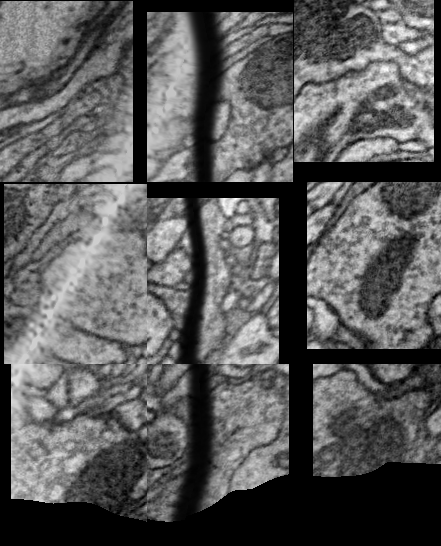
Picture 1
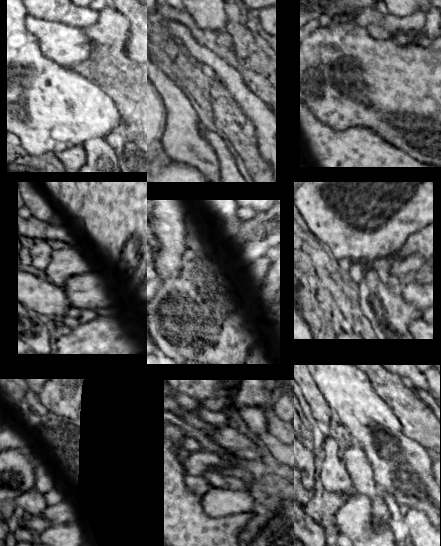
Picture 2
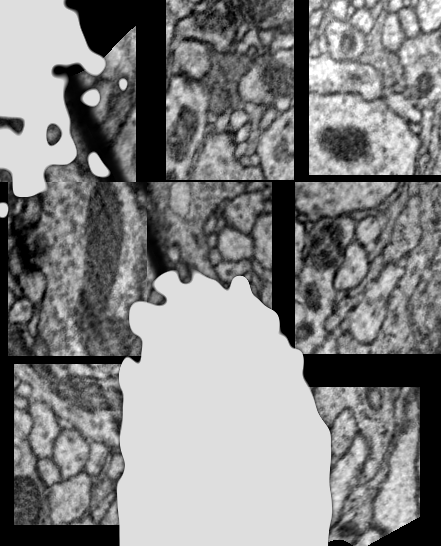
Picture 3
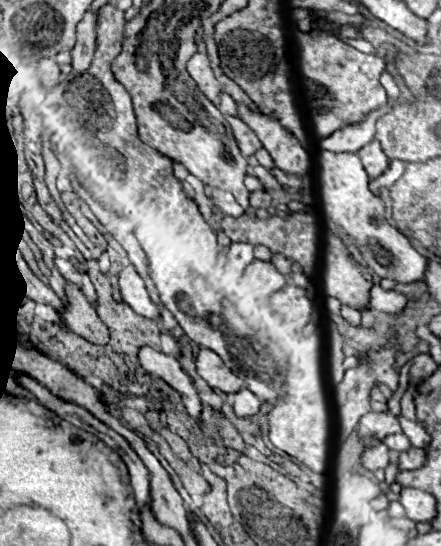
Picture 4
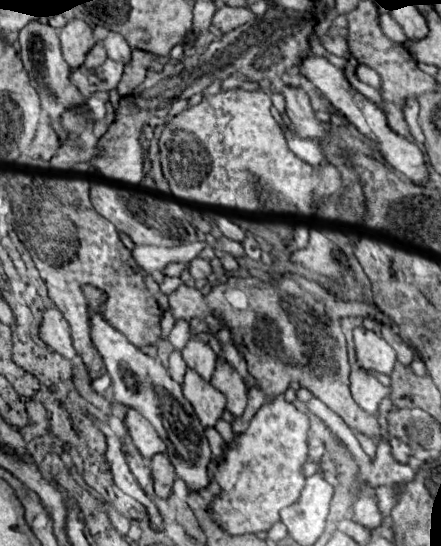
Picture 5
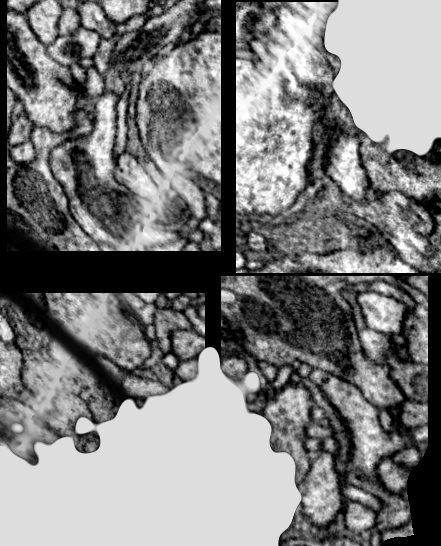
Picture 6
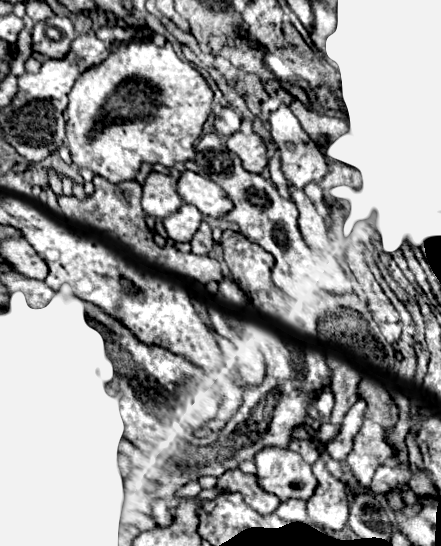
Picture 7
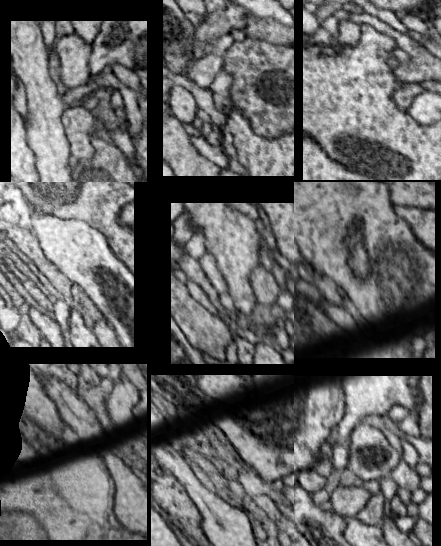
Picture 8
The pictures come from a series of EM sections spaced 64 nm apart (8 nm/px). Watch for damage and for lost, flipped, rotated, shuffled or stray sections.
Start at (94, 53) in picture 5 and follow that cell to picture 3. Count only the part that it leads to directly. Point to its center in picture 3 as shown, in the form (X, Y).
(99, 452)

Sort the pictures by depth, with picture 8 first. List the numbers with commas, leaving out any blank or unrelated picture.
8, 2, 7, 3, 4, 1, 5, 6

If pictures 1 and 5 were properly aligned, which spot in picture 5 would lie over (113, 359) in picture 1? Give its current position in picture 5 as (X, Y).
(327, 474)

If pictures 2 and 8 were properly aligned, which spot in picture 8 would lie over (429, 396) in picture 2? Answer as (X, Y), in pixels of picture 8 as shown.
(204, 293)

